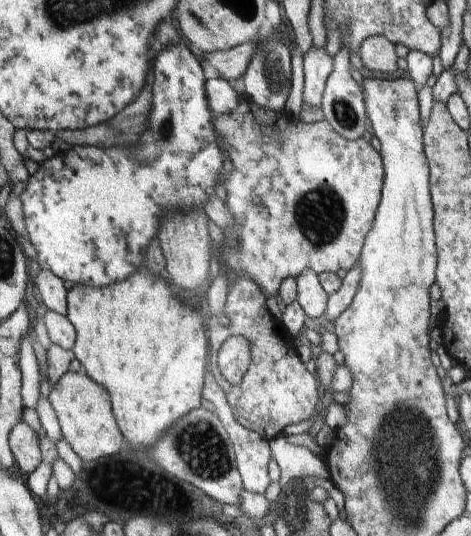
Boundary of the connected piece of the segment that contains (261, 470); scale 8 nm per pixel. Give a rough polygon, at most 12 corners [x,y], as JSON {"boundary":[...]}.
{"boundary":[[209,368],[203,398],[213,404],[234,447],[244,488],[271,484],[269,441],[238,424]]}

